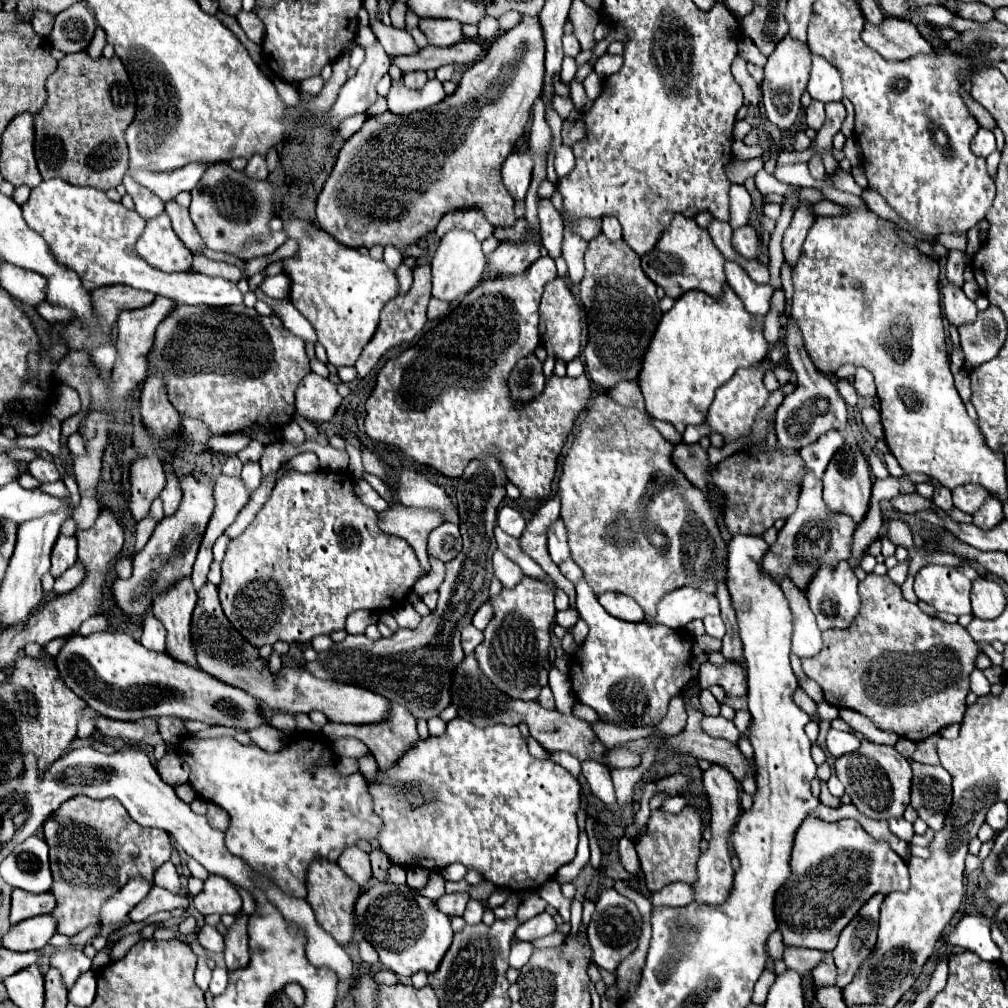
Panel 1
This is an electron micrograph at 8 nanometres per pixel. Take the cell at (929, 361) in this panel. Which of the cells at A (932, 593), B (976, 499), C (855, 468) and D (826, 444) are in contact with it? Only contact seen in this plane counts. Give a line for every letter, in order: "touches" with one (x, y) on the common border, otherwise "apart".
A: apart
B: touches (974, 482)
C: apart
D: apart

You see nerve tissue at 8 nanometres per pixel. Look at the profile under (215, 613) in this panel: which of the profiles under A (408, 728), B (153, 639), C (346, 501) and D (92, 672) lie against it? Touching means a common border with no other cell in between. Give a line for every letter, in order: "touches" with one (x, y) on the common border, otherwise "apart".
A: touches (363, 724)
B: apart
C: touches (231, 623)
D: touches (228, 684)

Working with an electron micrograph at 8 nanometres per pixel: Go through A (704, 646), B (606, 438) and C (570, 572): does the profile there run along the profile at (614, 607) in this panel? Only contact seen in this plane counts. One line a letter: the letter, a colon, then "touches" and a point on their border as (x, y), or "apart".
A: touches (613, 615)
B: touches (626, 595)
C: apart

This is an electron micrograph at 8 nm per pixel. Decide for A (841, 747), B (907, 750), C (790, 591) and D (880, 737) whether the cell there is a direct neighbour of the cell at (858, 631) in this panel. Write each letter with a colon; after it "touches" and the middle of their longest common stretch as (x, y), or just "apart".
A: apart
B: touches (908, 739)
C: touches (820, 648)
D: touches (871, 720)

